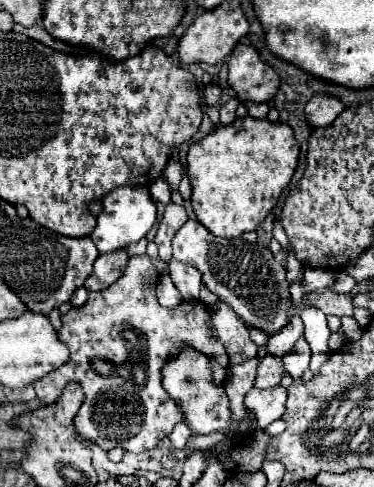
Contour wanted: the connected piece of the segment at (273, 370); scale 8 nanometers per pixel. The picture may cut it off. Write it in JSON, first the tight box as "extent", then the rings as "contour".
{"extent":[256,354,286,388],"contour":[[[266,354],[258,366],[258,374],[256,374],[256,388],[272,388],[278,386],[282,376],[286,374],[282,356],[274,356],[274,354]]]}

